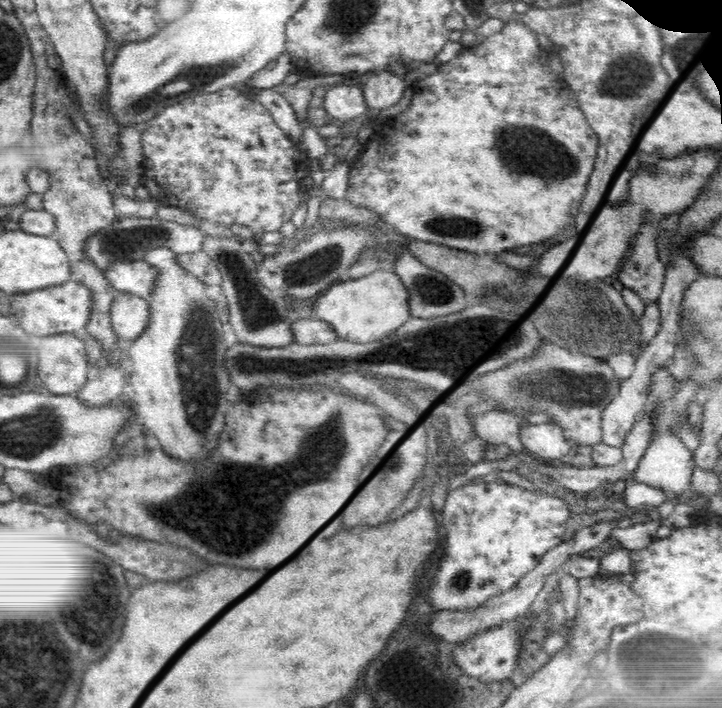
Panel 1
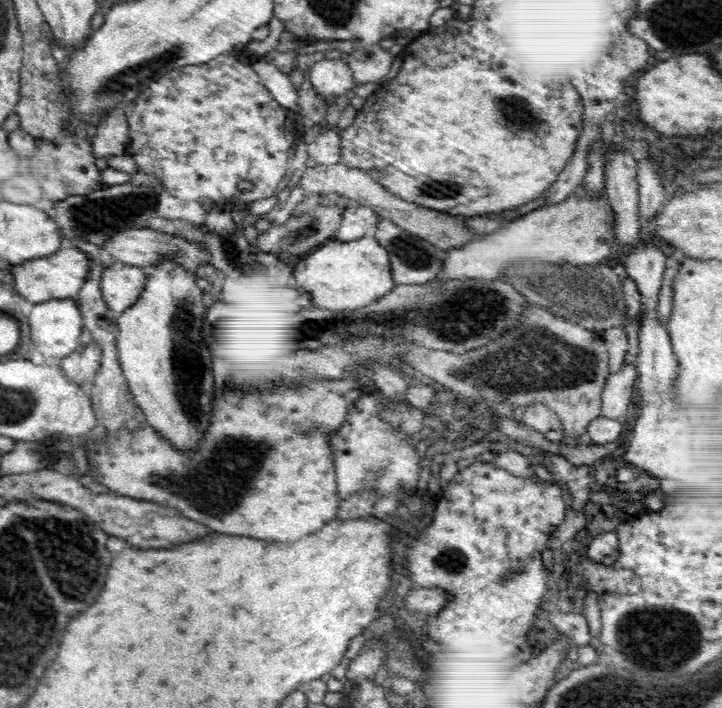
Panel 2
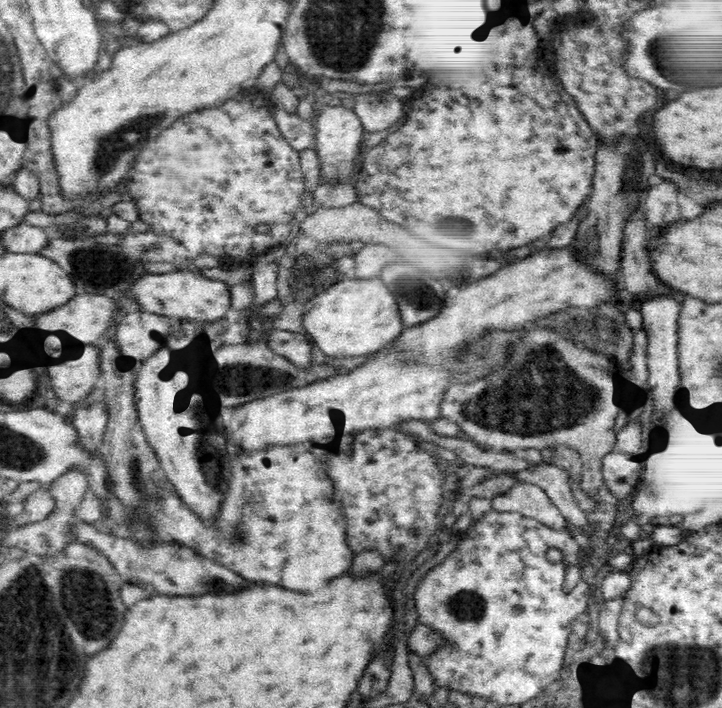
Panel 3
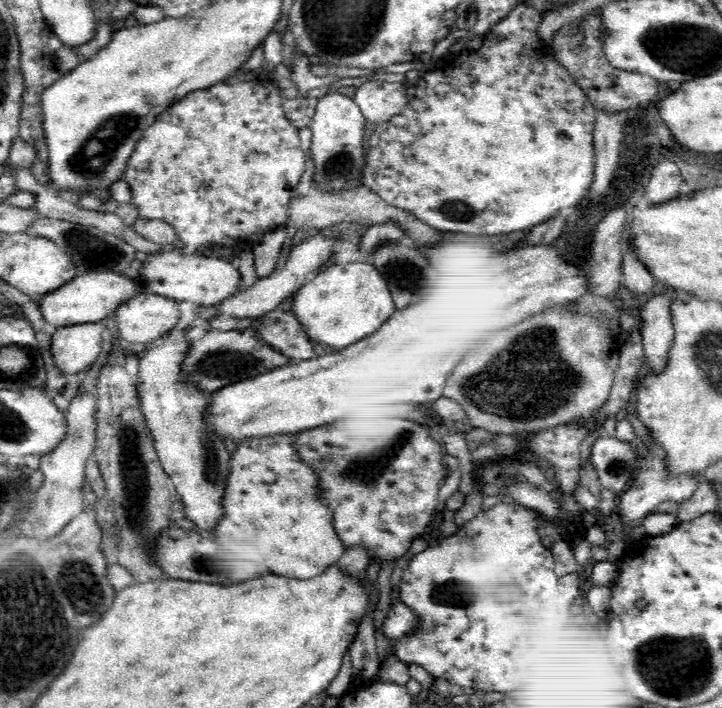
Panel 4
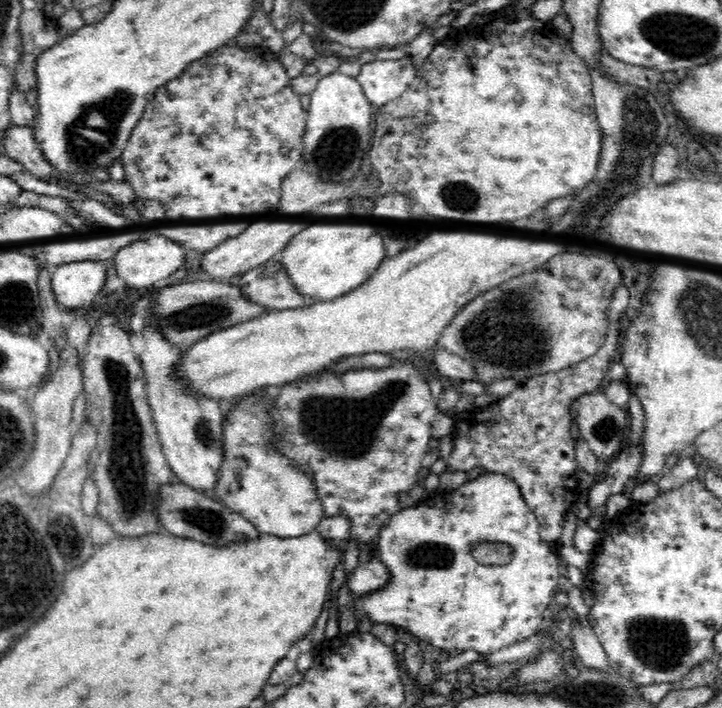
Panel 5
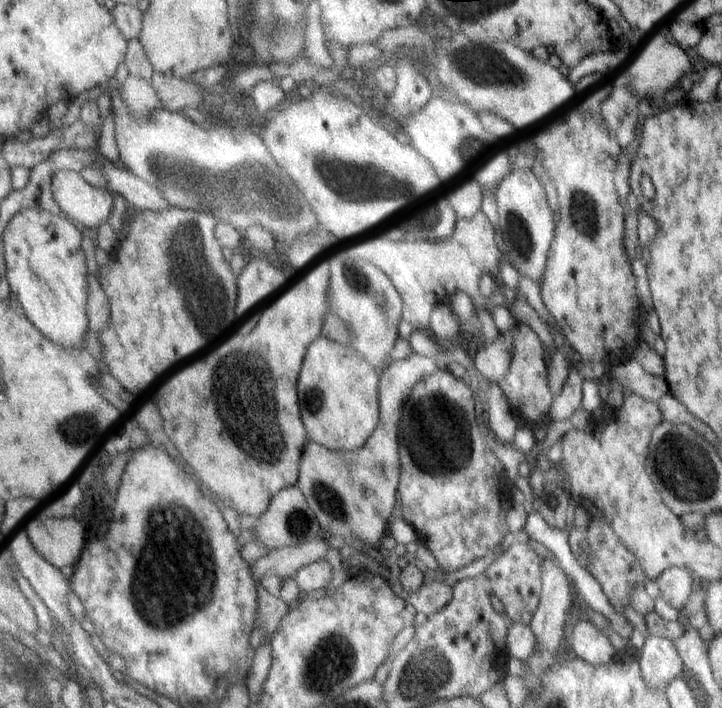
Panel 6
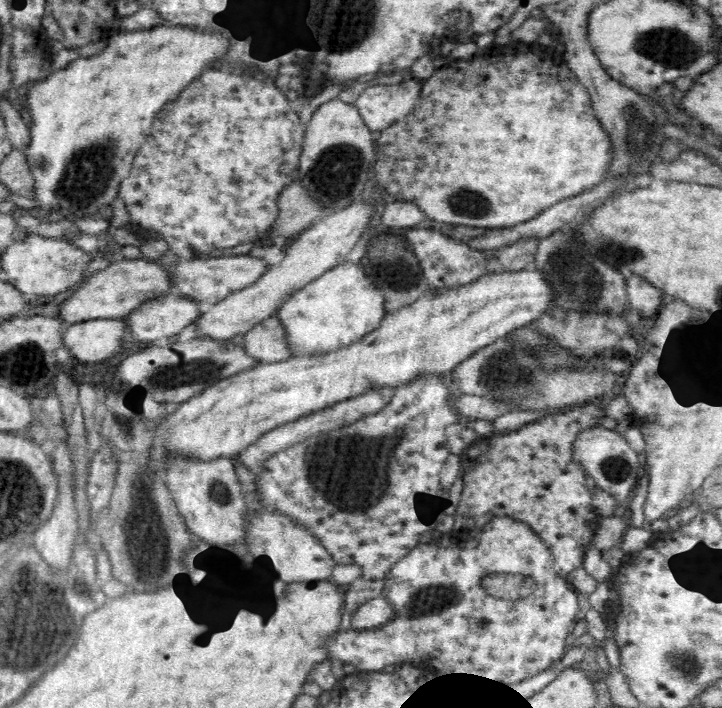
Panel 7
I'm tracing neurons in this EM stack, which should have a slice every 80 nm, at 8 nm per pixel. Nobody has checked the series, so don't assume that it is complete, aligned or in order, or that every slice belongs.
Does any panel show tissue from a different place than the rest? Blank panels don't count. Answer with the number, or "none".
6

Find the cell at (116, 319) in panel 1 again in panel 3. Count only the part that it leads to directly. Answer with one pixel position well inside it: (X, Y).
(140, 335)

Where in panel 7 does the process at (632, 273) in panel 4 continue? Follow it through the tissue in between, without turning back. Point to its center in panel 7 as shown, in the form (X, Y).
(642, 296)

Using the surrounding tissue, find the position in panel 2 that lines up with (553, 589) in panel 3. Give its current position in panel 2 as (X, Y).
(536, 550)

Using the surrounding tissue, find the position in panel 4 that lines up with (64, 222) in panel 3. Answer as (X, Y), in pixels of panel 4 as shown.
(62, 202)

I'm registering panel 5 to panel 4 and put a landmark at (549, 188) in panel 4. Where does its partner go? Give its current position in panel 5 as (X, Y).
(547, 178)

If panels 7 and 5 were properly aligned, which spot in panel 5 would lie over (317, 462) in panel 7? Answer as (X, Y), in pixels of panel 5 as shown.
(306, 415)

